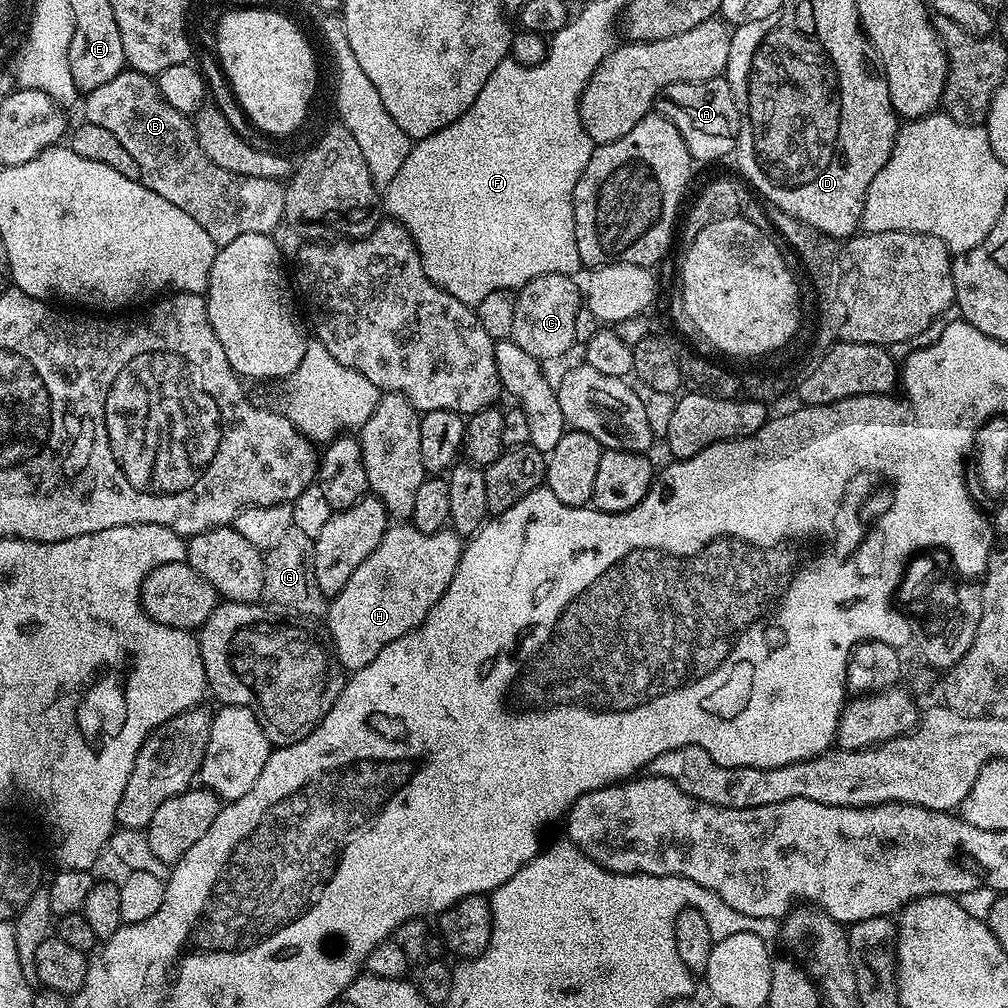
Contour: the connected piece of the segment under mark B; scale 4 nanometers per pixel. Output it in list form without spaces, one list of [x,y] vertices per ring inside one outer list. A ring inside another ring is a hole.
[[[125,70],[110,78],[110,82],[98,86],[98,90],[87,93],[83,100],[83,119],[89,124],[110,130],[110,134],[114,134],[114,138],[118,138],[118,142],[122,142],[122,146],[130,150],[134,162],[138,162],[140,183],[154,190],[154,194],[162,194],[166,202],[174,202],[178,210],[190,214],[190,218],[194,218],[194,222],[198,222],[198,226],[202,226],[202,230],[210,234],[216,245],[223,246],[234,242],[234,238],[242,238],[242,234],[267,236],[281,227],[284,218],[284,188],[281,181],[230,174],[230,170],[214,166],[214,162],[210,162],[210,158],[202,154],[189,117],[164,100],[153,77]]]

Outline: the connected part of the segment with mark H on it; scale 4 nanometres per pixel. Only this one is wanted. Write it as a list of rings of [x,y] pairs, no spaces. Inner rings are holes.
[[[410,522],[393,523],[378,542],[378,550],[350,574],[350,582],[336,596],[331,597],[326,613],[326,631],[331,639],[332,648],[340,660],[341,668],[354,673],[362,666],[374,662],[378,654],[390,642],[402,638],[402,634],[410,634],[424,619],[426,614],[442,598],[446,586],[454,578],[454,570],[458,570],[460,555],[464,553],[465,541],[458,533],[445,530],[443,532],[423,532]]]

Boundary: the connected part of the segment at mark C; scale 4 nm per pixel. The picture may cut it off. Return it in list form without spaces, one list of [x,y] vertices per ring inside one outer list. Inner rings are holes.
[[[551,272],[539,275],[517,291],[510,319],[513,323],[510,339],[531,357],[549,362],[575,347],[575,319],[582,306],[582,290],[576,282],[573,277]]]

